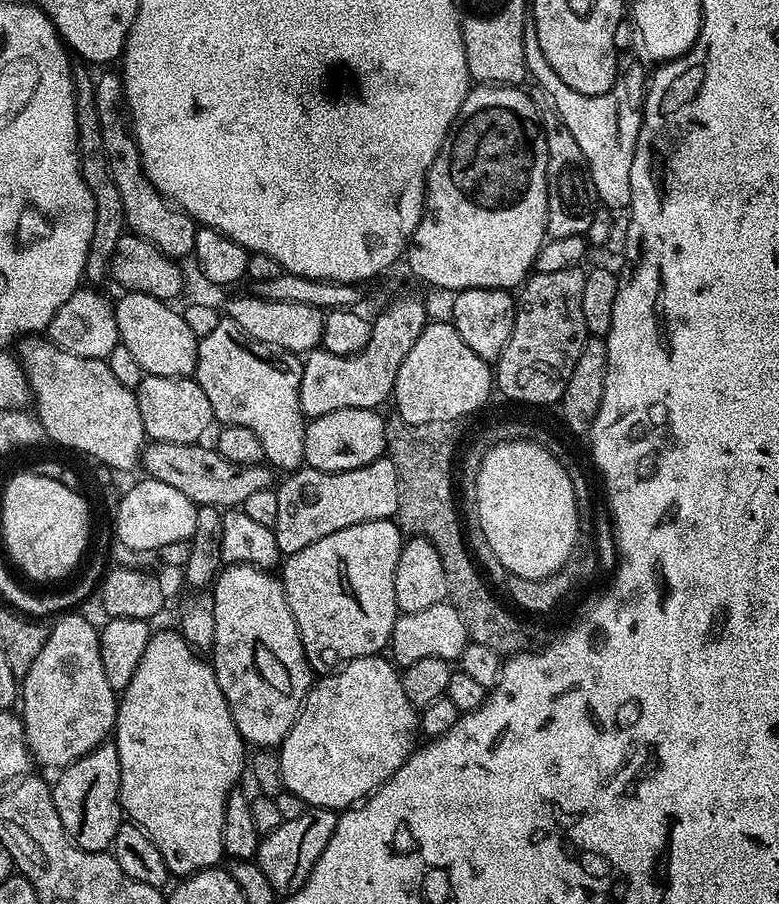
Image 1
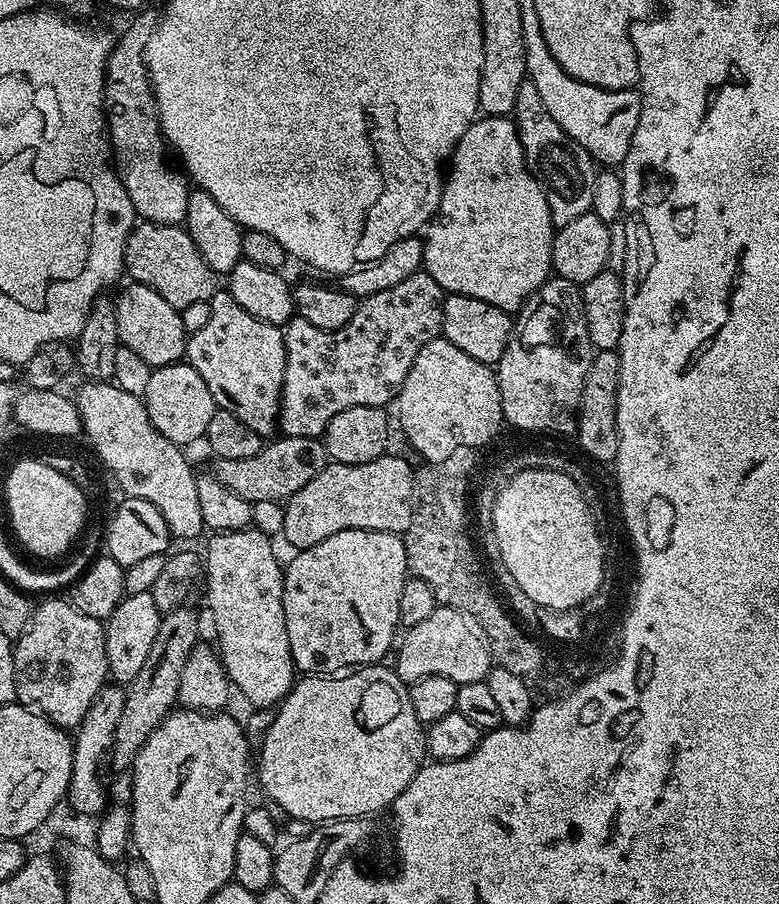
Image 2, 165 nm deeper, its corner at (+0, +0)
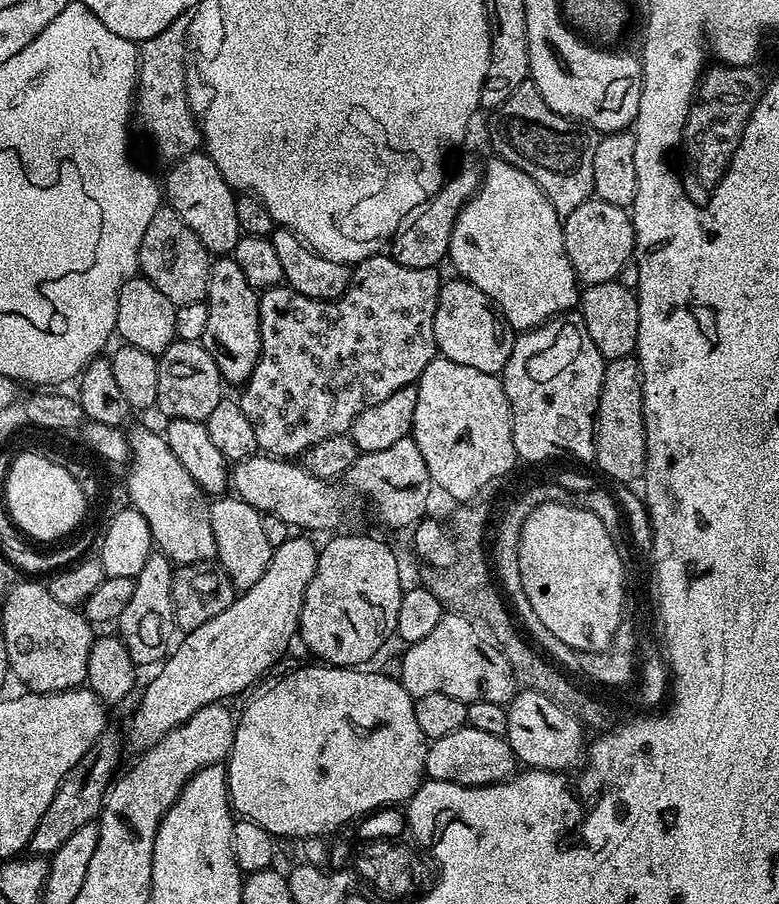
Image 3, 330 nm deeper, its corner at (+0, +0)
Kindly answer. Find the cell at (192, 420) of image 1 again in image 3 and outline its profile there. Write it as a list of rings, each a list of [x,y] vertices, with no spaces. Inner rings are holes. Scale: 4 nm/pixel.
[[[175,339],[166,351],[161,352],[158,366],[158,398],[156,408],[164,415],[164,418],[186,418],[187,420],[207,420],[208,415],[218,406],[220,400],[225,399],[226,385],[220,377],[218,366],[214,358],[204,348],[203,344],[195,340]]]

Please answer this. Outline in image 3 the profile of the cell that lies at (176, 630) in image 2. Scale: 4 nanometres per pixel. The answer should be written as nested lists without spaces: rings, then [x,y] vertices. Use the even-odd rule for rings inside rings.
[[[106,730],[96,739],[94,746],[90,746],[86,754],[82,754],[82,758],[70,770],[70,774],[62,778],[54,794],[54,802],[46,806],[46,814],[42,814],[42,822],[38,822],[38,830],[34,830],[27,846],[27,851],[31,855],[51,857],[53,852],[57,852],[63,846],[66,838],[70,838],[70,834],[82,830],[82,826],[93,823],[99,817],[100,810],[104,807],[104,798],[117,775],[116,767],[120,764],[120,755],[123,754],[124,748],[126,749],[126,744],[121,733],[119,736],[112,730]]]

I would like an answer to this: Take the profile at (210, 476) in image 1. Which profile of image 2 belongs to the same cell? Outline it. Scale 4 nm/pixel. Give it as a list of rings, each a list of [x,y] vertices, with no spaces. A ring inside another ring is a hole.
[[[281,435],[279,438],[269,439],[260,447],[258,454],[250,458],[217,459],[214,475],[218,478],[218,482],[222,482],[222,486],[234,490],[238,498],[246,498],[251,504],[275,500],[287,502],[329,462],[323,439],[315,436]]]

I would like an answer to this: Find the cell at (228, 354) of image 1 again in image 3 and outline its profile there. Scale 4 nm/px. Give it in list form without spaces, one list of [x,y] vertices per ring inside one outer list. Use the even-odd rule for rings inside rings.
[[[231,255],[212,260],[206,303],[206,334],[202,334],[199,343],[203,344],[210,358],[214,358],[225,385],[243,386],[260,360],[260,297],[257,289],[246,282],[246,274],[242,274]]]

